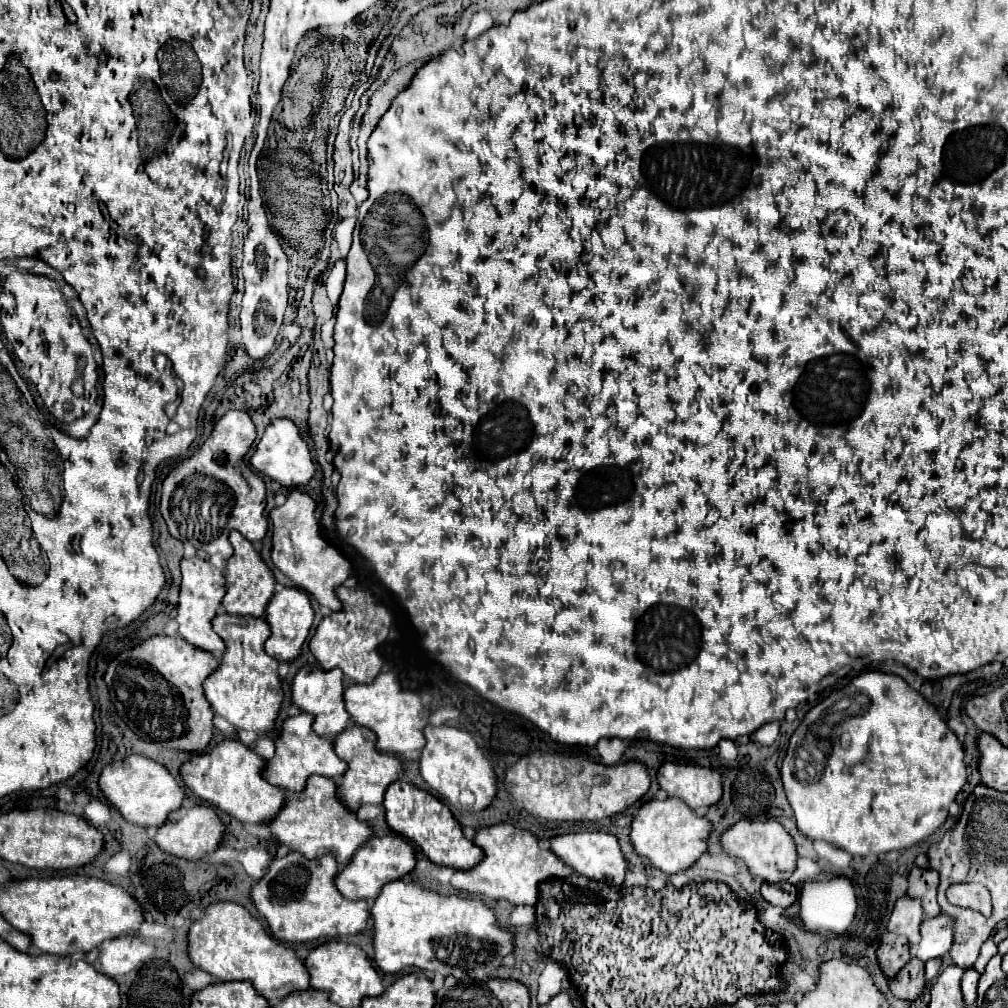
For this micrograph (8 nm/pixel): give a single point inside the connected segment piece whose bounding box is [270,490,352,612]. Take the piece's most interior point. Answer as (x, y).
(299, 549)

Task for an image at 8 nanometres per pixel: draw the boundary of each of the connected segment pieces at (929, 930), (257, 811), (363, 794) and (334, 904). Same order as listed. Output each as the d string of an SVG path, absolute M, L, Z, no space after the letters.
M940 914L936 918L924 918L920 934L922 940L916 948L914 958L928 962L936 956L944 956L954 942L954 920L946 914Z
M222 740L212 750L212 754L194 756L192 760L188 760L182 766L180 774L186 786L208 804L216 804L220 810L228 812L240 822L266 824L272 822L286 804L286 792L262 778L264 768L266 760L262 760L252 748L244 746L238 740Z
M348 724L348 728L340 736L336 736L334 750L344 762L348 762L348 770L344 774L344 780L338 784L338 790L342 802L350 810L358 810L362 804L382 804L386 788L404 772L400 758L376 750L376 734L358 724Z
M298 852L276 858L266 876L252 886L252 900L264 914L272 936L280 942L314 942L318 938L364 932L370 918L370 906L364 900L348 900L338 892L334 886L338 872L338 862L330 854L316 860L308 860Z

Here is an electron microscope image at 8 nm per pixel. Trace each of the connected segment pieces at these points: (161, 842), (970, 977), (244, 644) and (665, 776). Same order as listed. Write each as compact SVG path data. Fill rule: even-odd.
M182 806L170 816L170 822L158 828L156 844L172 856L186 860L202 860L206 854L222 846L224 836L226 836L226 826L210 806L190 806L190 808Z
M968 968L962 976L962 994L966 1004L974 1004L976 1002L976 984L978 984L980 974L974 968Z
M218 614L212 624L226 642L226 652L220 660L220 668L204 682L204 694L208 702L216 714L224 716L236 728L254 732L274 730L284 700L284 690L278 676L278 662L264 652L264 642L270 638L270 626L266 618Z
M666 762L658 770L658 784L670 796L684 800L692 810L708 808L722 798L722 776L704 766Z

